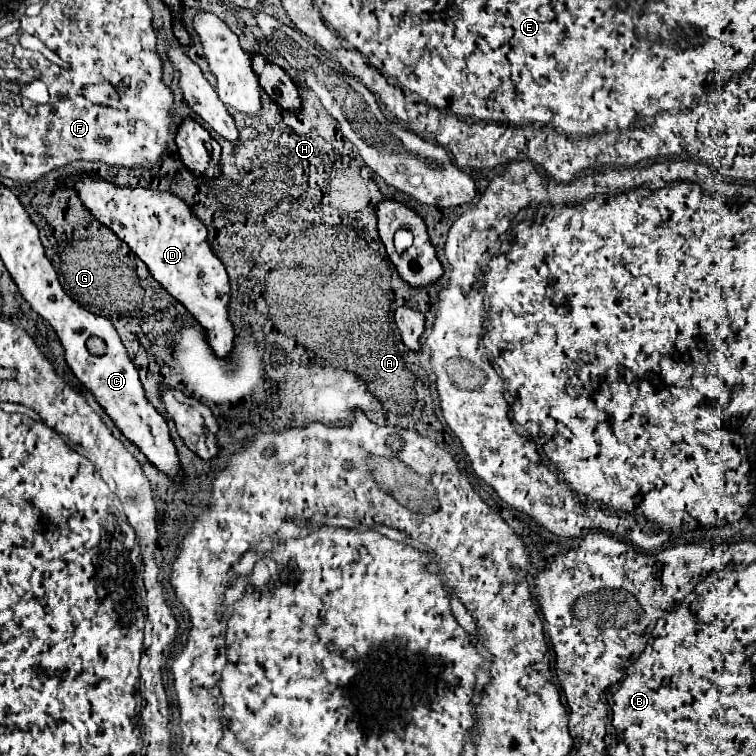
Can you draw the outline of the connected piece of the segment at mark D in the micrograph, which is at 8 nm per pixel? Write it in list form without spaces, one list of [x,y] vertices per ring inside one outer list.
[[[88,173],[82,179],[72,177],[68,181],[76,185],[86,209],[128,243],[134,255],[146,263],[150,275],[192,313],[198,325],[206,331],[206,341],[214,355],[228,359],[234,347],[234,327],[228,317],[230,281],[226,267],[206,241],[208,231],[204,223],[190,211],[190,207],[172,193],[144,187],[116,187],[104,179],[96,181]]]

